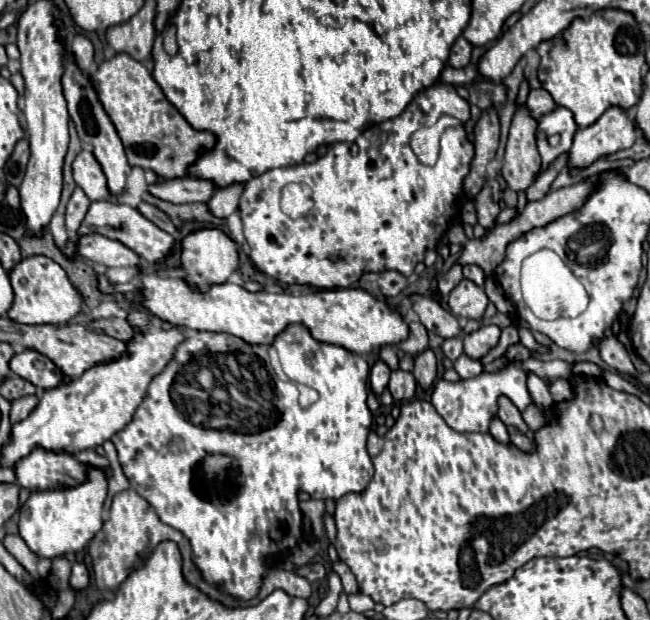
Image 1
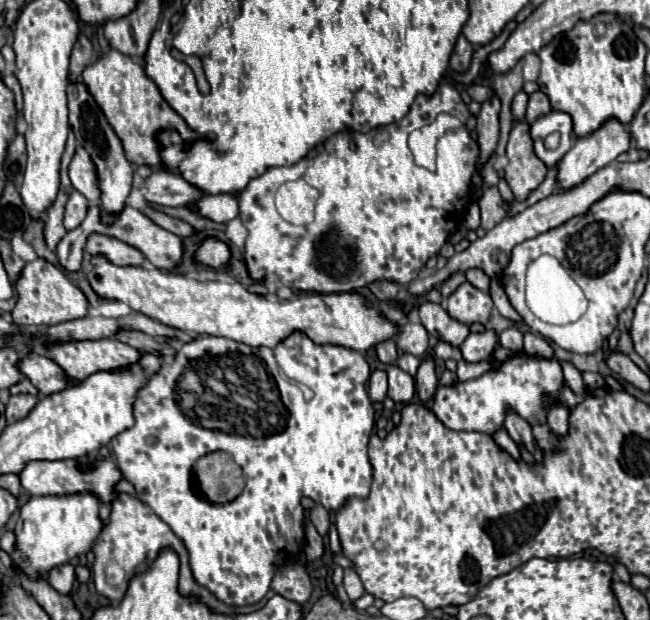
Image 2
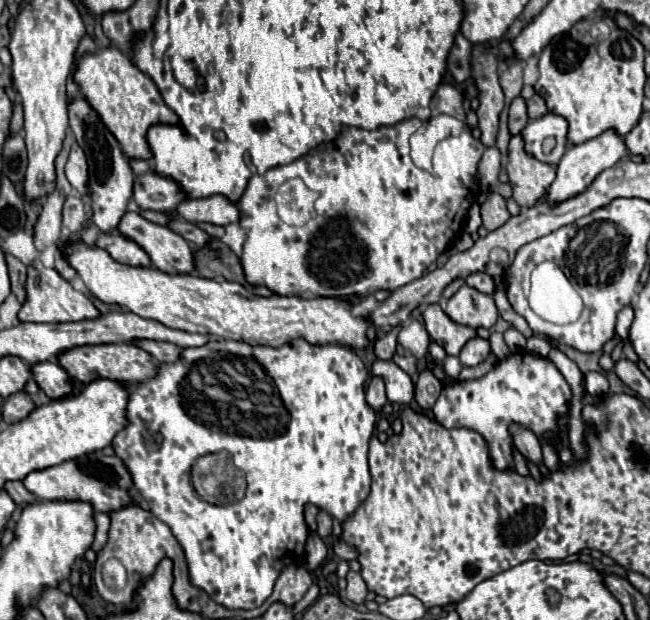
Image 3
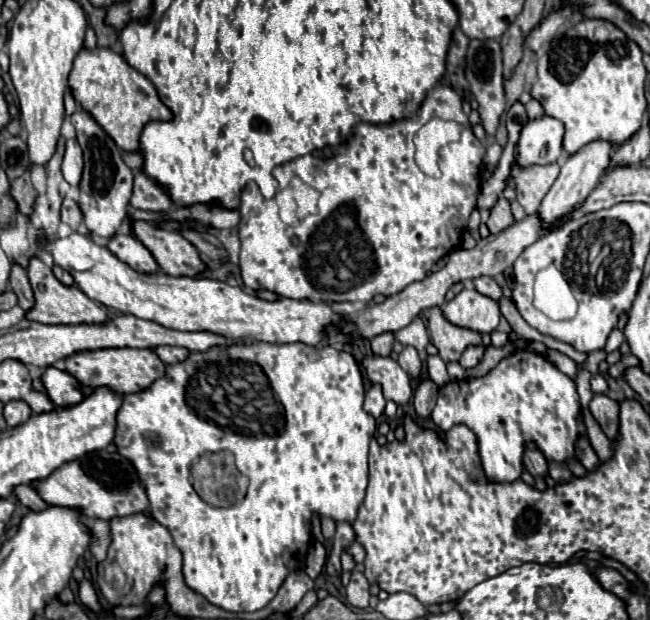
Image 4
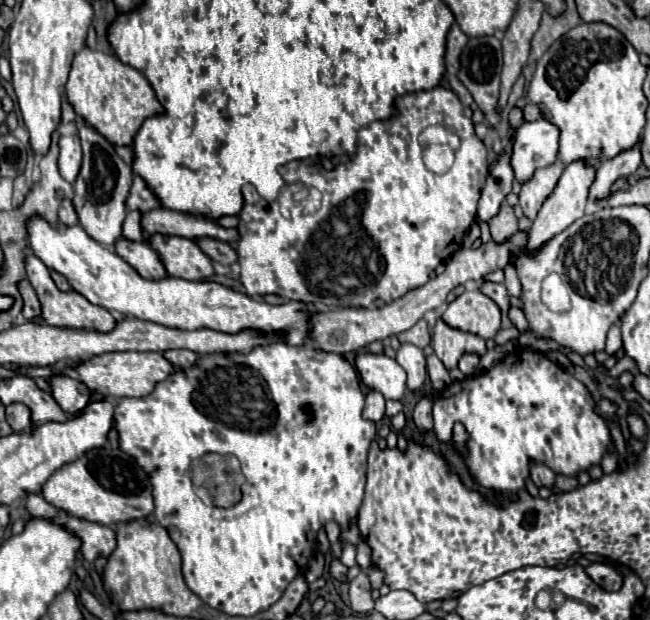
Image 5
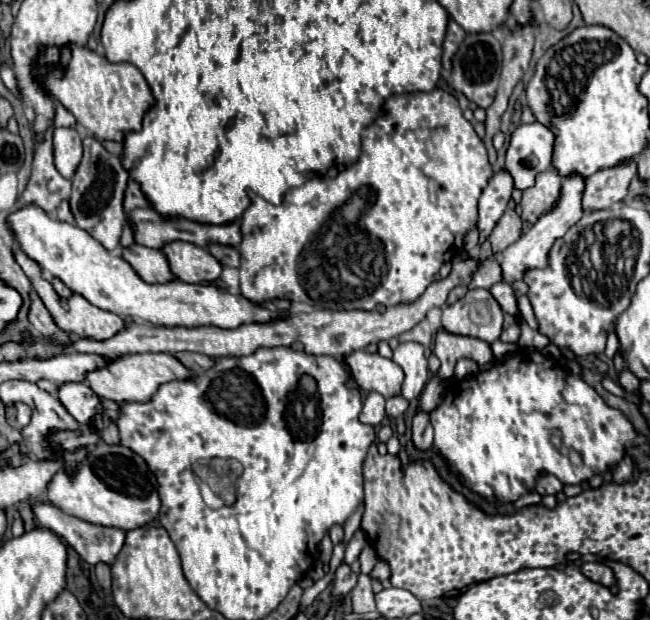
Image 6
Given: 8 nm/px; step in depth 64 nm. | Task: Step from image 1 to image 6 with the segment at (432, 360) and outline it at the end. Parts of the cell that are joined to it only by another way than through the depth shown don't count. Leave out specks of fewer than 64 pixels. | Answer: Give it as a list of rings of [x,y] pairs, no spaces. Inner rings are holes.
[[[416,412],[412,422],[412,440],[420,450],[428,450],[432,446],[432,424],[426,412]]]

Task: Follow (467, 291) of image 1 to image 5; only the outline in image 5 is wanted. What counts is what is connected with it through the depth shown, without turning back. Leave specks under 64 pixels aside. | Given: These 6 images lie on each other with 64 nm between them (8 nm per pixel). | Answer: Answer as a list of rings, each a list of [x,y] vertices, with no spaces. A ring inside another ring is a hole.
[[[480,290],[464,292],[442,312],[442,320],[458,330],[494,338],[500,330],[500,308]]]

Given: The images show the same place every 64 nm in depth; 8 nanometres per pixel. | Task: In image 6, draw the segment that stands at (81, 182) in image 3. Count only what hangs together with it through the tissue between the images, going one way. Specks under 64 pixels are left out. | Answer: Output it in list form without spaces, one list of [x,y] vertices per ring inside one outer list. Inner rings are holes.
[[[56,128],[54,164],[64,178],[72,178],[82,160],[82,138],[74,128]]]

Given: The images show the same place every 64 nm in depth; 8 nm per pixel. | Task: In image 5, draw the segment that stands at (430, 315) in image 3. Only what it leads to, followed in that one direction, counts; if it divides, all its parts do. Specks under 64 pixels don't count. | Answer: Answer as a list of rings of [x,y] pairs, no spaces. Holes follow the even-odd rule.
[[[438,318],[434,324],[434,332],[432,332],[432,348],[434,348],[436,356],[444,362],[444,366],[450,370],[458,364],[458,360],[466,352],[484,354],[486,342],[476,334],[460,332],[458,328],[450,328],[448,324],[444,324],[442,318]]]

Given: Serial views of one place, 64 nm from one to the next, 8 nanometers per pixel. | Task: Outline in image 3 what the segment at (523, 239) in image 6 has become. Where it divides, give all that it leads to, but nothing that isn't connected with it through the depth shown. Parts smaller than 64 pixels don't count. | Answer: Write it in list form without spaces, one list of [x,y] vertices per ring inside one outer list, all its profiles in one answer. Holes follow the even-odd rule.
[[[612,128],[608,132],[602,132],[600,136],[586,140],[584,144],[576,144],[576,146],[568,146],[566,154],[562,156],[558,168],[556,168],[556,180],[552,182],[550,190],[548,190],[548,202],[562,202],[568,200],[576,194],[580,194],[582,190],[588,188],[588,184],[606,168],[614,166],[622,156],[628,154],[628,148],[624,144],[624,138],[618,132],[612,132]]]

